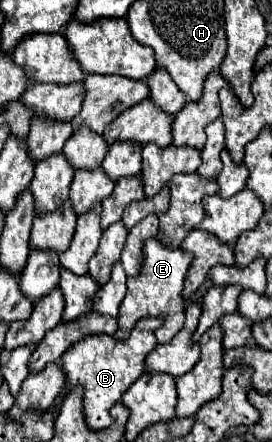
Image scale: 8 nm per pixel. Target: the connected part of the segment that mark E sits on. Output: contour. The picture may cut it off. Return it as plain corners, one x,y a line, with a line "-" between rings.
150,237
144,241
142,247
142,265
136,277
128,277
128,293
120,305
120,315
118,315
118,331
116,339
126,339
138,319
144,317
164,317
164,325
156,329
158,343
166,343
178,333
184,325
184,299
182,299
182,285
186,271
192,263
190,253
184,253
182,249
170,249
164,243
160,243
156,237

